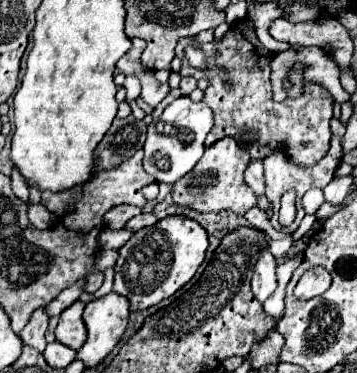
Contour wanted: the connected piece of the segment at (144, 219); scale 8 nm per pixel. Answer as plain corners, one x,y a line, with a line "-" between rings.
140,214
140,216
134,216
132,220
126,222
126,230
130,232
136,232
140,228
146,228
146,226
154,226
158,222
158,218
154,214

